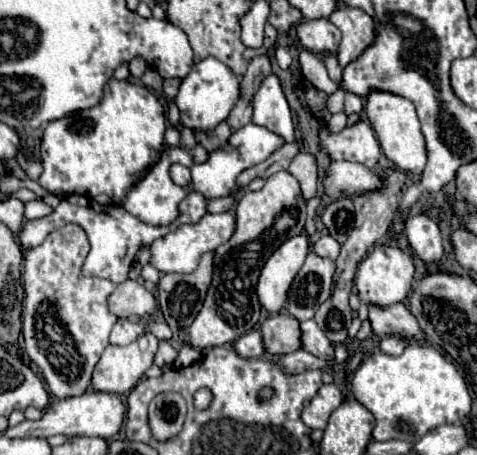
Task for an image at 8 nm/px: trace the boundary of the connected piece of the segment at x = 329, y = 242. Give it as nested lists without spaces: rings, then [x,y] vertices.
[[[326,234],[326,236],[322,236],[322,238],[312,246],[312,250],[314,250],[318,256],[326,256],[326,258],[336,260],[336,258],[338,258],[338,252],[340,252],[340,244],[338,244],[330,234]]]

